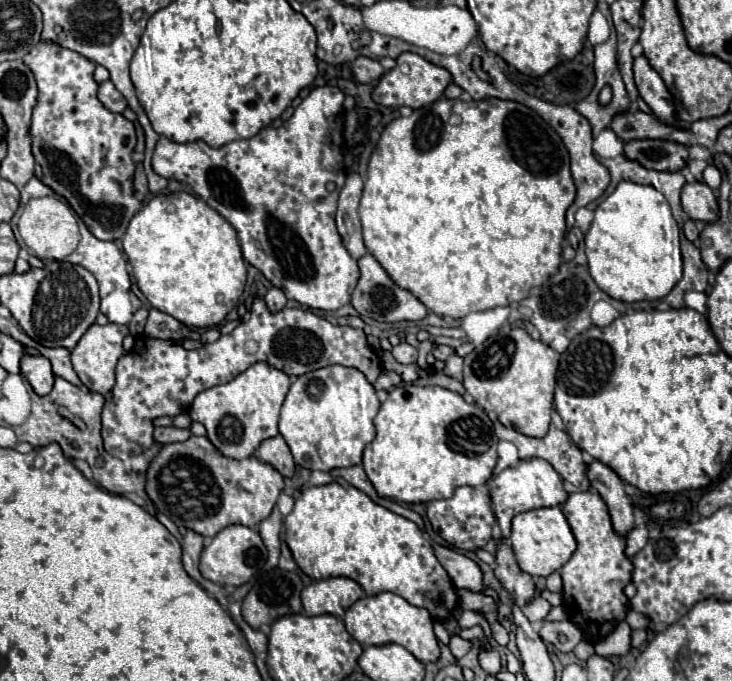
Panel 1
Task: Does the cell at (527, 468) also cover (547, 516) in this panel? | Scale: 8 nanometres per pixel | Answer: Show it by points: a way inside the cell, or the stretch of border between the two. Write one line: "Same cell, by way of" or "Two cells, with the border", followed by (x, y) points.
Two cells, with the border (509, 542), (509, 538), (511, 537), (511, 522), (512, 519), (517, 515), (518, 511), (539, 509), (542, 507), (561, 506)

